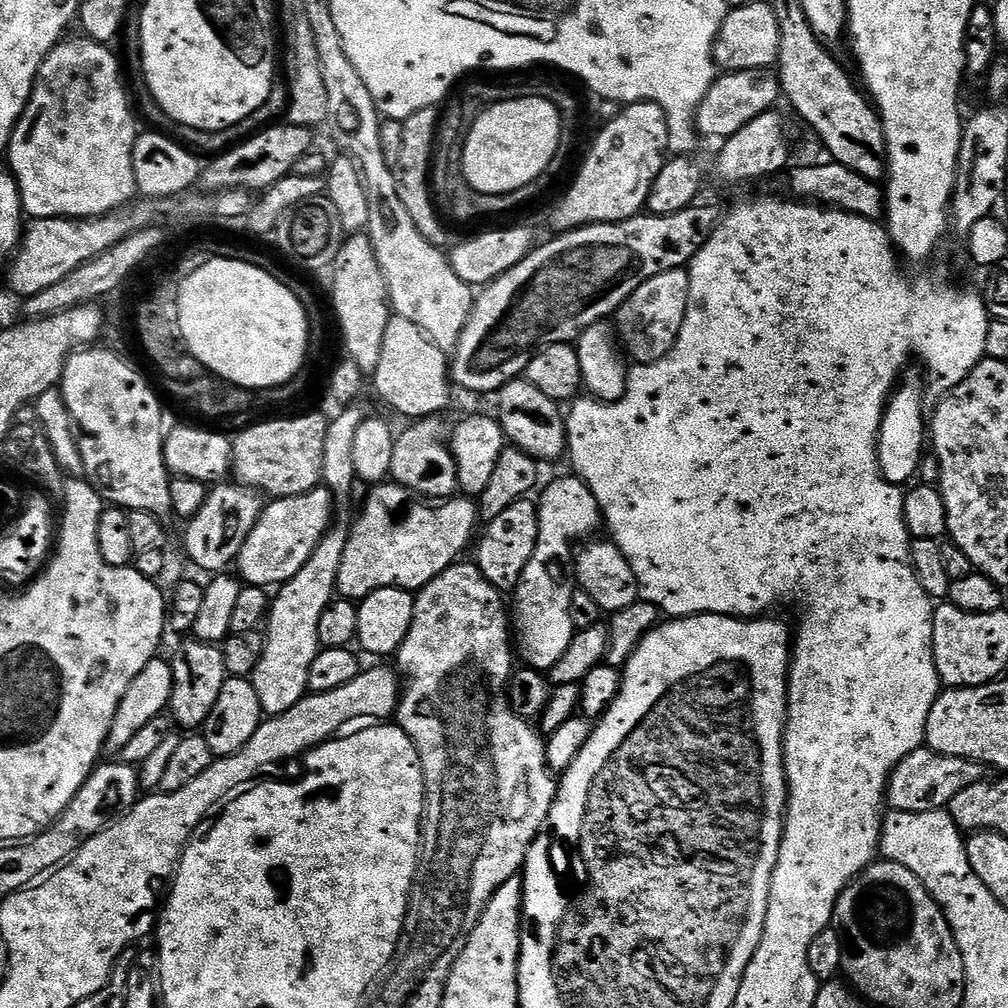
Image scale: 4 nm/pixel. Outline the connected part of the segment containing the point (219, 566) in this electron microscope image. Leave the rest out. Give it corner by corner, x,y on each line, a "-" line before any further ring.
220,482
209,491
206,502
202,502
202,510
194,519
187,521
182,539
182,547
187,555
187,559
197,564
208,574
220,574
225,571
228,563
235,561
239,557
242,546
254,530
262,511
261,497
251,488
245,488
239,482

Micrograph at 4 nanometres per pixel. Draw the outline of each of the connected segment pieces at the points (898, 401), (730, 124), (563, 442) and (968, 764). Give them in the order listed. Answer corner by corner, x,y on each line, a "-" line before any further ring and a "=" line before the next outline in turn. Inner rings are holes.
911,374
903,377
902,383
893,391
887,408
884,409
884,421
880,424
880,438
876,453
880,459
882,474
891,484
907,485
908,479
915,477
920,470
920,462
926,455
926,414
924,418
924,396
926,384
=
772,68
762,70
744,70
742,72
724,72
717,75
712,89
700,103
698,113
698,132
701,137
713,136
716,142
723,142
728,137
738,134
742,126
750,126
754,118
763,112
773,111
776,99
781,99
780,77
=
517,378
503,384
495,400
495,415
504,431
504,439
511,447
521,448
527,456
534,457
538,462
556,460
567,453
568,426
565,413
561,405
546,398
538,386
531,384
527,378
=
927,746
911,752
907,758
896,765
888,780
886,804
889,809
898,812
939,812
947,809
948,804
958,794
958,790
966,790
966,786
974,786
985,779
986,768
966,758
940,756

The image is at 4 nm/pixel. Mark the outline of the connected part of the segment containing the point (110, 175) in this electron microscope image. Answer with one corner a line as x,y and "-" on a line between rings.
65,38
60,43
55,44
50,50
50,54
46,54
46,58
36,75
36,84
32,87
30,102
26,106
22,118
17,122
14,134
8,143
6,163
20,191
20,203
23,211
27,215
29,212
29,217
32,220
49,220
59,216
71,216
78,220
90,220
93,216
107,216
108,213
114,212
118,208
123,208
125,204
131,204
137,195
136,179
134,178
134,158
132,155
134,154
134,142
138,135
138,127
136,128
136,120
132,117
132,108
128,105
128,96
130,100
129,89
126,87
125,81
124,84
120,81
121,57
119,60
111,52
113,49
107,44
100,44
96,40
87,38
79,39
71,40
71,38

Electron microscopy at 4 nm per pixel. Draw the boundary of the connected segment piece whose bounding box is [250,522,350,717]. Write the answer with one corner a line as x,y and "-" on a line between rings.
340,522
333,523
310,554
306,566
302,566
302,570
298,570
298,574
294,574
294,578
279,585
277,592
280,593
271,601
266,621
264,653
250,677
254,690
258,690
258,702
262,702
265,717
282,714
286,710
290,710
290,706
298,706
300,699
309,695
310,665
321,649
318,642
318,622
322,618
322,610
326,610
326,606
331,604
337,595
338,570
342,566
342,554
346,554
349,531
347,523
345,525

